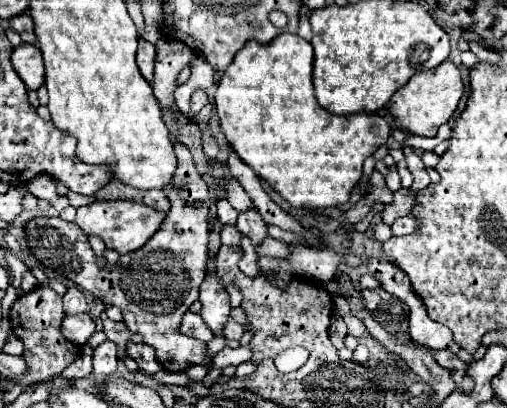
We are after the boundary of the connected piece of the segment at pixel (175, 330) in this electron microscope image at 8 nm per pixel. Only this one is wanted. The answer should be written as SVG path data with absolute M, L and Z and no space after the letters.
M177 143L175 157L177 157L177 171L173 175L173 189L171 187L163 189L171 201L171 209L169 209L165 221L161 223L157 233L143 247L119 257L117 263L109 263L107 259L95 257L95 253L89 247L87 235L75 223L67 223L59 217L37 217L37 219L31 219L25 227L29 249L39 259L39 263L43 263L47 269L59 271L67 279L73 279L73 283L77 283L79 287L89 291L93 297L101 299L105 305L119 307L127 329L131 333L139 333L143 337L143 343L155 349L157 361L165 367L173 367L171 373L187 371L191 365L205 365L207 369L211 369L211 363L213 363L211 355L207 353L207 343L201 343L199 339L181 335L181 331L179 331L181 319L183 319L185 311L197 301L199 285L205 279L205 263L207 263L205 247L209 241L207 213L209 213L211 197L209 197L209 187L207 187L205 179L197 173L197 169L193 165L189 149L183 147L181 143Z

